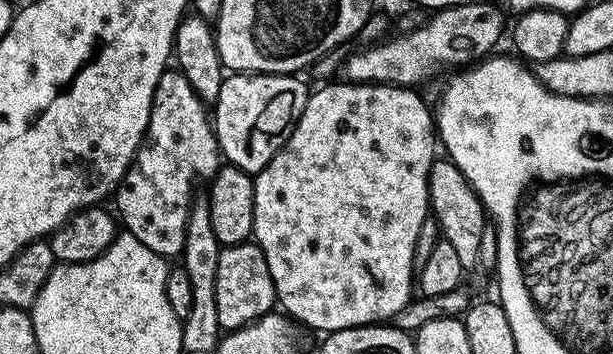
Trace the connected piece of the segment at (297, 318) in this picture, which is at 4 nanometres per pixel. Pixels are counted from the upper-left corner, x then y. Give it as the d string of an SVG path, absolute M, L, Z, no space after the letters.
M333 80L318 86L321 87L318 90L314 89L306 100L303 112L285 145L254 177L253 238L267 260L267 268L275 284L280 309L302 327L310 326L313 330L321 330L320 332L332 332L346 330L352 326L371 326L392 320L414 297L415 267L412 264L412 257L415 256L416 238L419 236L420 228L431 214L429 173L431 164L435 161L435 153L433 154L435 114L431 106L417 95L418 91L408 86L344 80Z

